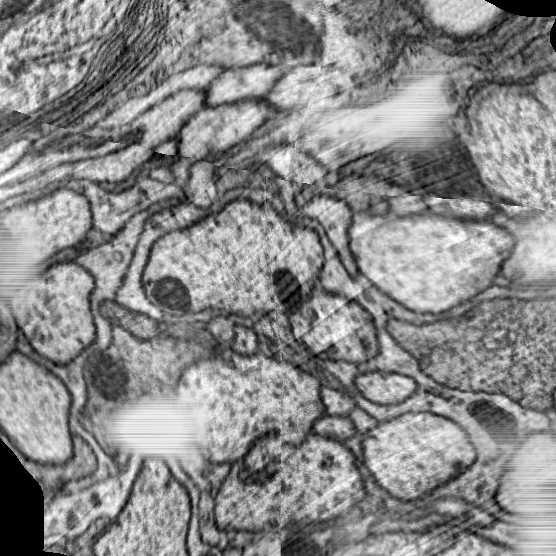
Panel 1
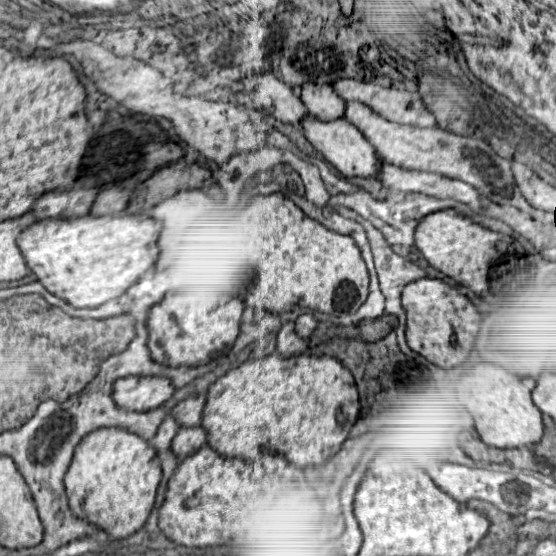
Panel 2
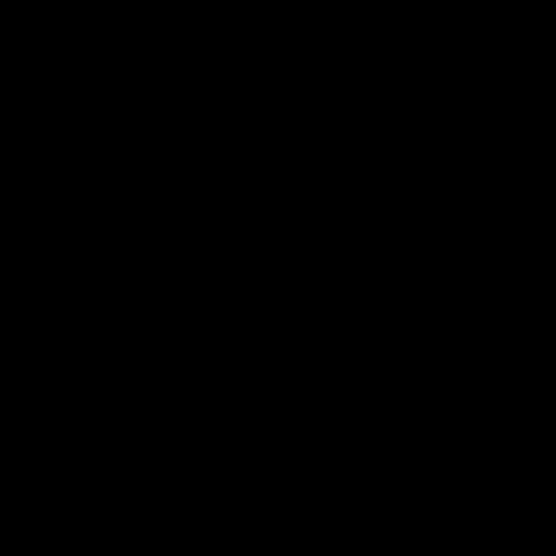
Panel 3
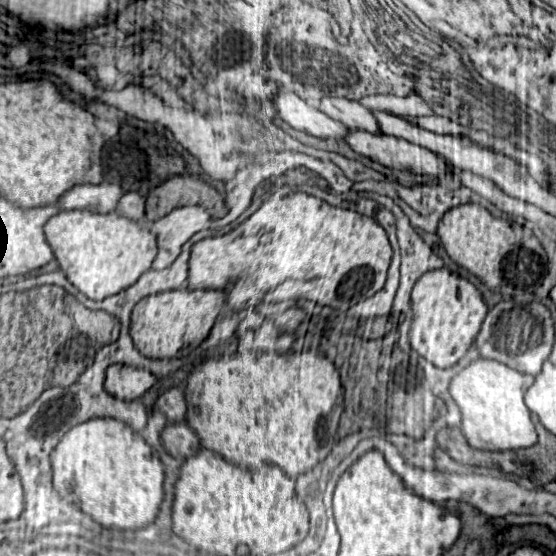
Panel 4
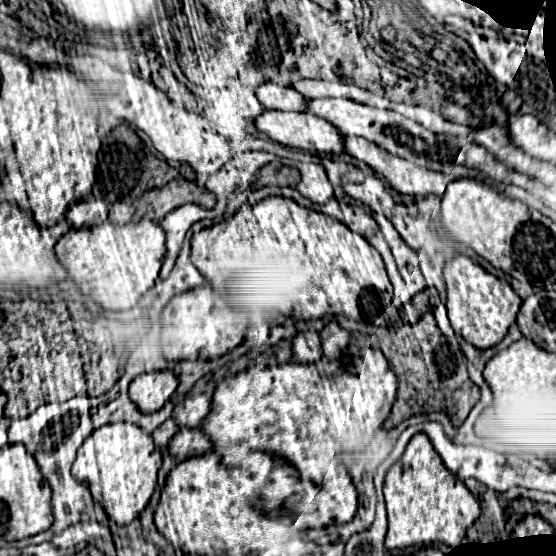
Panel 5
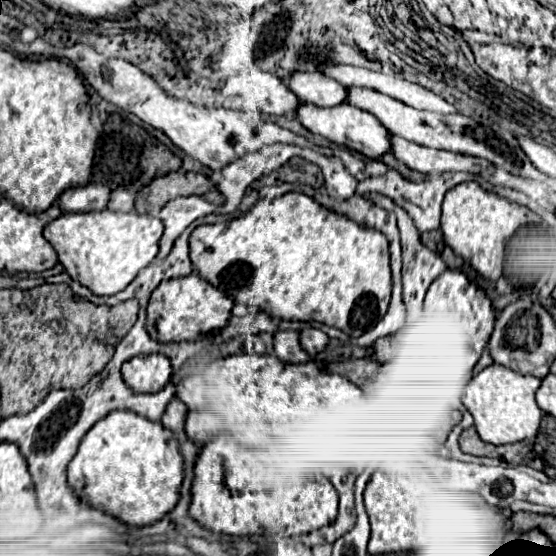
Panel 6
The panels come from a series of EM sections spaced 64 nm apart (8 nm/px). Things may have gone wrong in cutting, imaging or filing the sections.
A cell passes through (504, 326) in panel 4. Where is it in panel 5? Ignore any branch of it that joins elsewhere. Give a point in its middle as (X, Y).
(551, 319)

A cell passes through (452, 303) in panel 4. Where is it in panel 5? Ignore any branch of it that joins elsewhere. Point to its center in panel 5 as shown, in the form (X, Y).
(481, 305)

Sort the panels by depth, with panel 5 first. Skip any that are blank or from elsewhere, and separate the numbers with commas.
5, 1, 6, 2, 4

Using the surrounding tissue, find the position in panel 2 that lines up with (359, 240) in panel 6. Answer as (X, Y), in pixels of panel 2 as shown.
(334, 240)

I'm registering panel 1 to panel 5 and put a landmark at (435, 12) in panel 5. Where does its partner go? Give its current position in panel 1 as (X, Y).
(117, 15)

